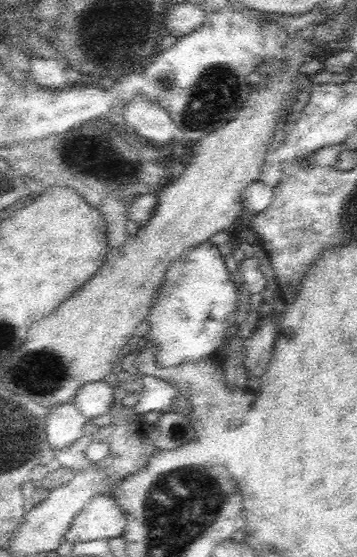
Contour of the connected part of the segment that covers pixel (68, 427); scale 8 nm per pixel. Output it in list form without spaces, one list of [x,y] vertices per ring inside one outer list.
[[[73,402],[51,408],[45,420],[48,443],[56,450],[68,448],[76,439],[83,436],[82,428],[86,422],[86,416]]]

